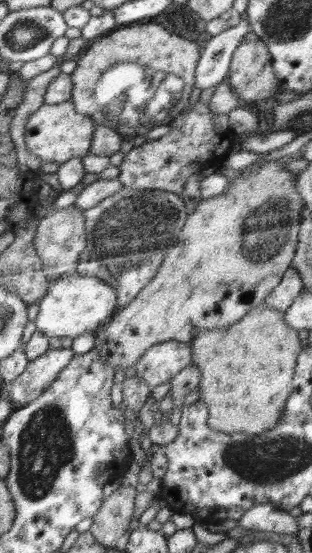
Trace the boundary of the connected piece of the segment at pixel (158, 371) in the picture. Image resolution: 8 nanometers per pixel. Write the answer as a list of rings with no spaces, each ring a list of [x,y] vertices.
[[[173,340],[155,344],[135,362],[136,376],[144,379],[152,389],[169,382],[190,364],[191,358],[189,343]]]

